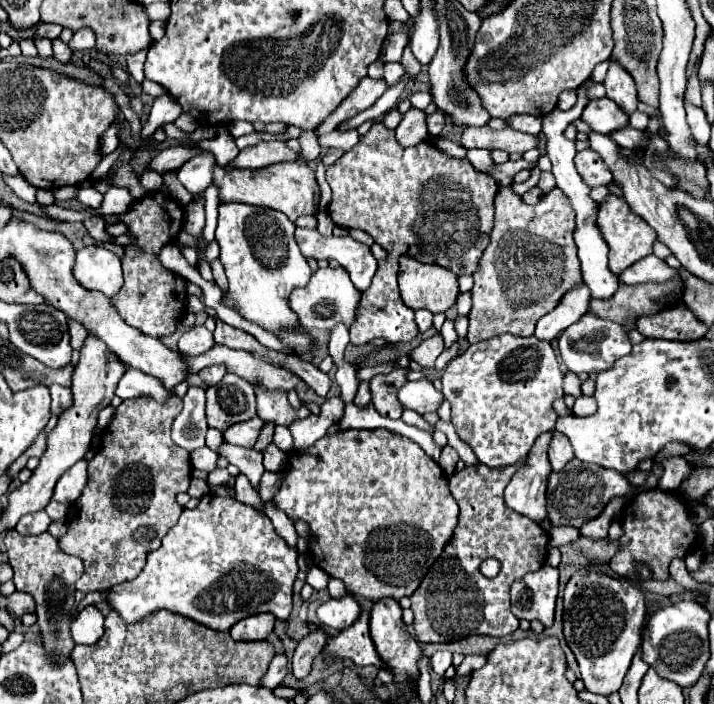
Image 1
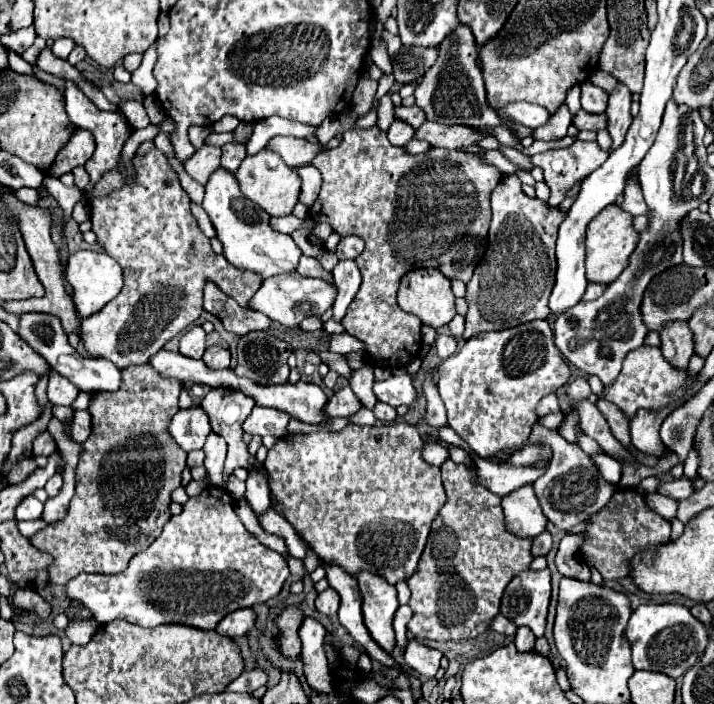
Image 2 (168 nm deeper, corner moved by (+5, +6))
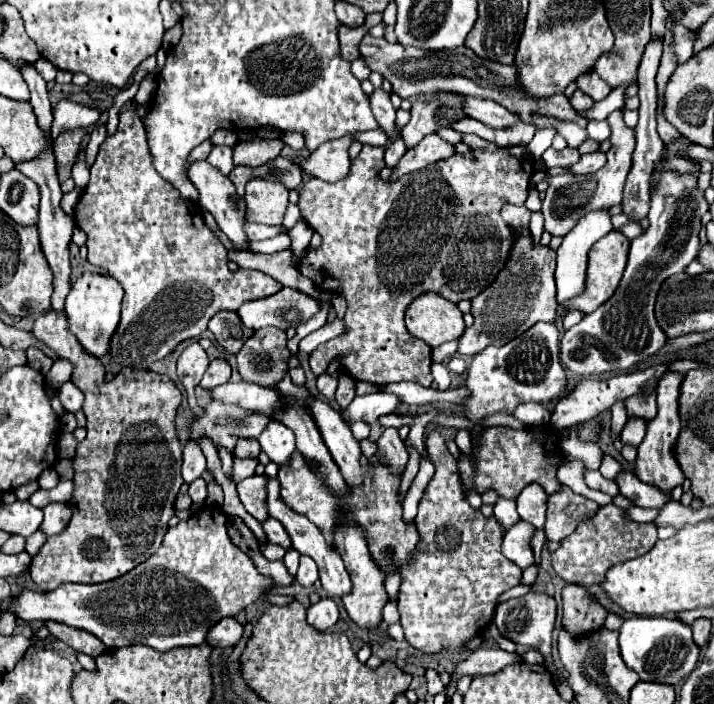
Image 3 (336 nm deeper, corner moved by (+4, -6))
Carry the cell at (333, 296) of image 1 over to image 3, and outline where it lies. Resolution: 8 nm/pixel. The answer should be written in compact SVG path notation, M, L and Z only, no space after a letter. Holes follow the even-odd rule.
M283 286L273 296L245 302L243 308L237 310L237 314L251 330L259 330L265 326L287 330L291 326L297 328L305 324L309 318L319 314L319 310L321 310L319 300Z

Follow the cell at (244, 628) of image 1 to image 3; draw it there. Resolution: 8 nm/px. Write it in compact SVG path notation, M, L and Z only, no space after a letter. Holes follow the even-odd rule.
M223 618L207 634L207 644L211 644L213 648L217 646L229 648L235 646L241 640L241 636L243 636L243 626L235 618Z

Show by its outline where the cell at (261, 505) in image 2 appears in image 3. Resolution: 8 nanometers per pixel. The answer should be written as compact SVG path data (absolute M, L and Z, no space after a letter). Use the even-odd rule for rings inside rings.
M269 516L267 520L261 522L261 526L263 526L269 542L279 544L279 546L283 546L283 548L291 548L291 540L289 540L289 536L287 536L287 532L285 532L285 528L281 526L279 520L275 520L275 518Z

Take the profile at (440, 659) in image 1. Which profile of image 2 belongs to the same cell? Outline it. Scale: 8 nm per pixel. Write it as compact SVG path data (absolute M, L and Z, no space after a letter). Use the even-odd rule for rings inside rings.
M414 638L408 640L408 646L404 650L404 662L406 662L406 666L412 668L414 672L418 672L420 676L426 676L426 678L434 678L436 676L442 657L442 652L432 650L432 648L420 644Z

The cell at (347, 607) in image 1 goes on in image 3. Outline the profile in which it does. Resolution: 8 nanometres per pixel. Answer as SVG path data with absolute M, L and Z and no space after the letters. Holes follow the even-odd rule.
M323 598L307 610L307 622L317 630L327 630L339 620L339 608L331 598Z

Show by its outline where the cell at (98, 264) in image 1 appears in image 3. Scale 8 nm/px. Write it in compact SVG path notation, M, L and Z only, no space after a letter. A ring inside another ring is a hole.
M85 272L79 276L77 282L73 282L67 300L65 300L65 314L69 322L69 330L77 336L85 352L101 358L109 352L109 338L113 336L117 324L119 324L119 312L121 312L121 300L123 300L123 288L113 276L103 276L95 272Z

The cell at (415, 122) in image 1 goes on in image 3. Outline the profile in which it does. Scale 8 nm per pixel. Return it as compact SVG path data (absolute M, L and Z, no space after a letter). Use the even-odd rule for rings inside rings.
M397 138L397 140L393 140L389 146L387 146L387 150L385 150L385 164L387 166L397 166L397 162L401 160L401 156L407 152L407 146L403 144L403 140L401 138Z

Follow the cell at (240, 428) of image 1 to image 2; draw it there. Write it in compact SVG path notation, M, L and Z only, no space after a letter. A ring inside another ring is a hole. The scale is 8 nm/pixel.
M254 406L252 414L246 418L246 424L242 428L248 434L258 434L258 436L272 434L276 438L282 438L286 436L288 422L290 422L290 416L286 416L286 412L282 410Z

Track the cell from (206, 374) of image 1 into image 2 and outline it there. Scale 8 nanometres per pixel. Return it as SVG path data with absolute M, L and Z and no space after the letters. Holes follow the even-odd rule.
M214 344L214 346L206 348L202 360L204 360L210 368L214 368L214 370L222 370L222 368L228 368L228 366L230 366L230 352L228 352L226 348Z

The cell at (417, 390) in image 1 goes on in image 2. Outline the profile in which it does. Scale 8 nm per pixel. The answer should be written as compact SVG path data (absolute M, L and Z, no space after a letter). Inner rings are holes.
M402 374L402 376L390 376L382 382L374 384L374 394L380 402L390 404L390 406L402 406L402 404L412 404L416 400L416 390L412 384L412 376L410 374Z

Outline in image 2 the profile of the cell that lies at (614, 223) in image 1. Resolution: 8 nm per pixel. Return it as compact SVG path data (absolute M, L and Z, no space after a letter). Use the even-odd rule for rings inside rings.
M612 204L604 208L592 222L586 232L586 280L598 284L610 284L626 268L628 256L634 252L638 242L638 232L632 226L632 216L622 212L620 206Z

